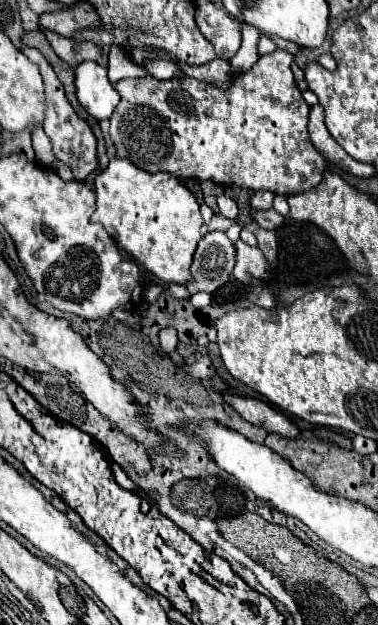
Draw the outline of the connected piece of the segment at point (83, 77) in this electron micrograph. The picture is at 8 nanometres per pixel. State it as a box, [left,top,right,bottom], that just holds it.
[76,61,120,121]

